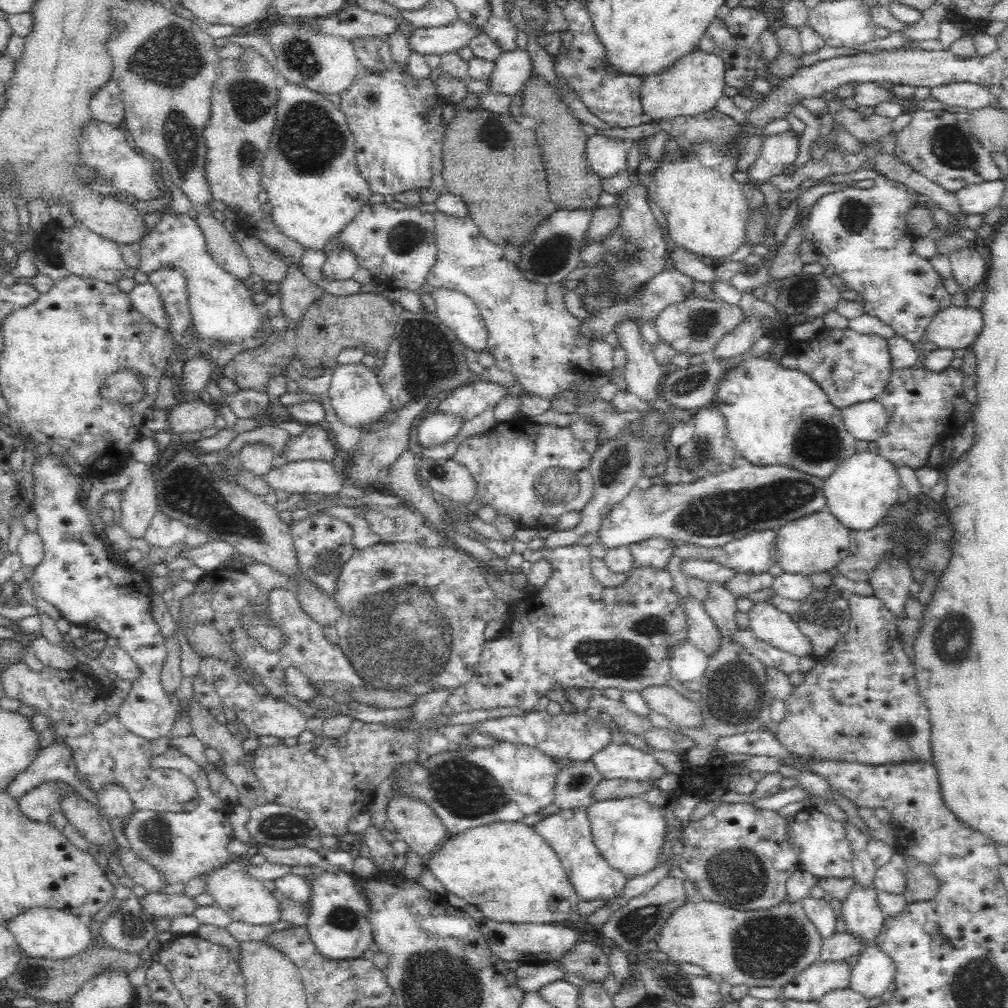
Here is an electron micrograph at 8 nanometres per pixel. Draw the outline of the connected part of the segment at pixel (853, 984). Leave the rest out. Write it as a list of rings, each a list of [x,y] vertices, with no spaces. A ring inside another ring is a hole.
[[[869,944],[853,960],[849,989],[864,998],[882,996],[893,982],[895,966],[875,944]]]

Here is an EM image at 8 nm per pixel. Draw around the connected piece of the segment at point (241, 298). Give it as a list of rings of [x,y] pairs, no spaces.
[[[172,203],[160,210],[160,220],[139,240],[141,262],[139,270],[148,274],[160,268],[179,270],[185,278],[189,296],[192,323],[196,325],[202,340],[219,340],[222,344],[236,344],[254,338],[262,324],[269,325],[268,318],[276,315],[282,306],[282,293],[278,291],[265,306],[256,306],[251,291],[244,287],[236,275],[218,265],[206,244],[206,237],[197,221],[174,212]]]

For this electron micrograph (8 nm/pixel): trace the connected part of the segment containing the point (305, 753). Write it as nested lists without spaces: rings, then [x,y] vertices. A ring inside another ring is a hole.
[[[353,719],[348,730],[338,738],[325,737],[323,734],[317,733],[312,742],[299,742],[294,746],[285,744],[278,746],[258,745],[252,752],[251,771],[264,787],[268,802],[306,811],[323,834],[333,835],[337,838],[339,835],[348,833],[348,820],[352,818],[353,814],[368,810],[376,796],[376,787],[385,778],[388,778],[400,763],[422,757],[415,750],[415,740],[420,733],[422,732],[391,730],[383,723],[369,723]],[[320,746],[326,750],[324,758],[320,756]]]

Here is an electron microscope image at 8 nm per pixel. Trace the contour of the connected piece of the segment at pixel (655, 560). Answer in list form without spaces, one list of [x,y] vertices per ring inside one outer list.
[[[650,538],[628,546],[632,554],[632,568],[650,568],[664,571],[674,556],[674,546],[665,538]]]

